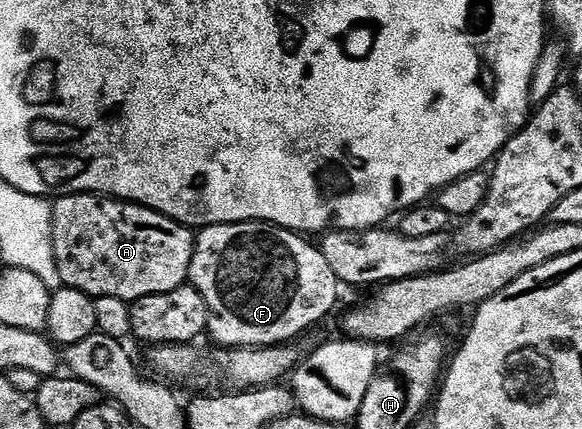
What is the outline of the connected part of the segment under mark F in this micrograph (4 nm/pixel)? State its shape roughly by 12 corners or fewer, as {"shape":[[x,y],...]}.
{"shape":[[197,233],[189,287],[224,348],[297,341],[338,304],[321,247]]}

